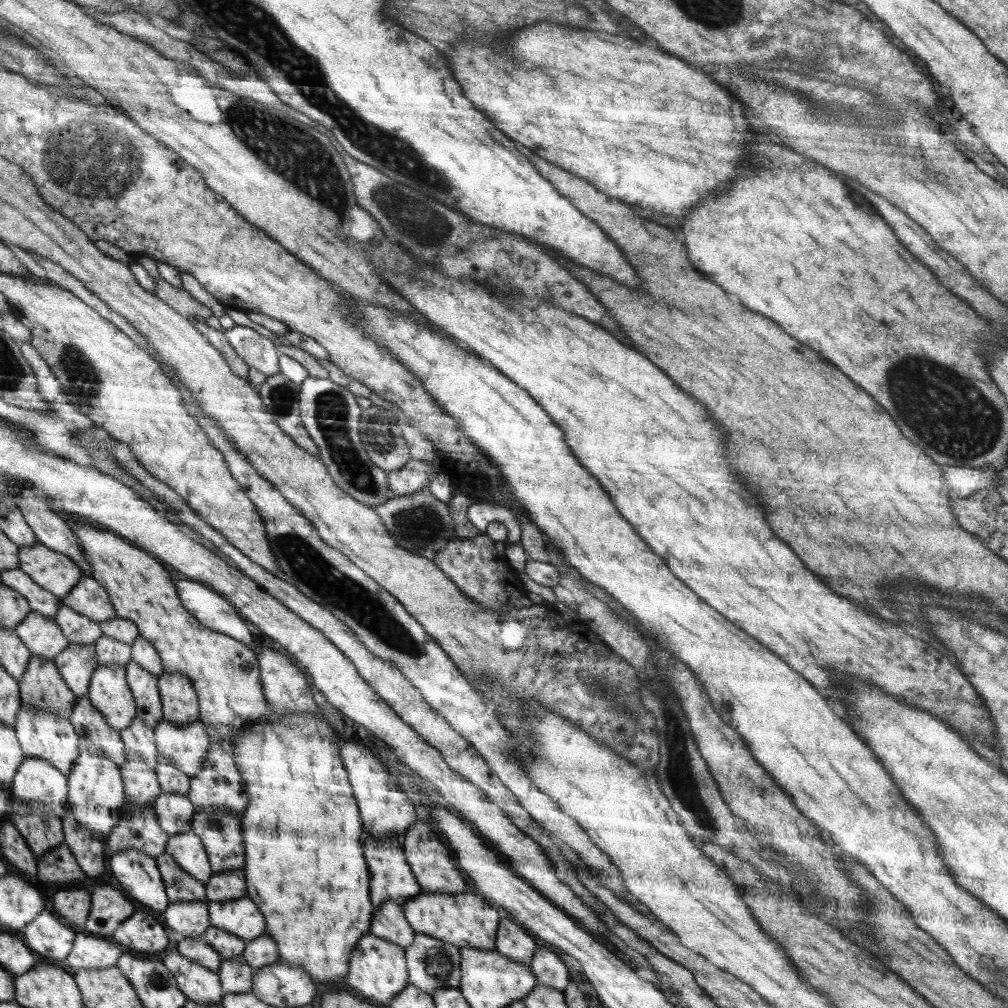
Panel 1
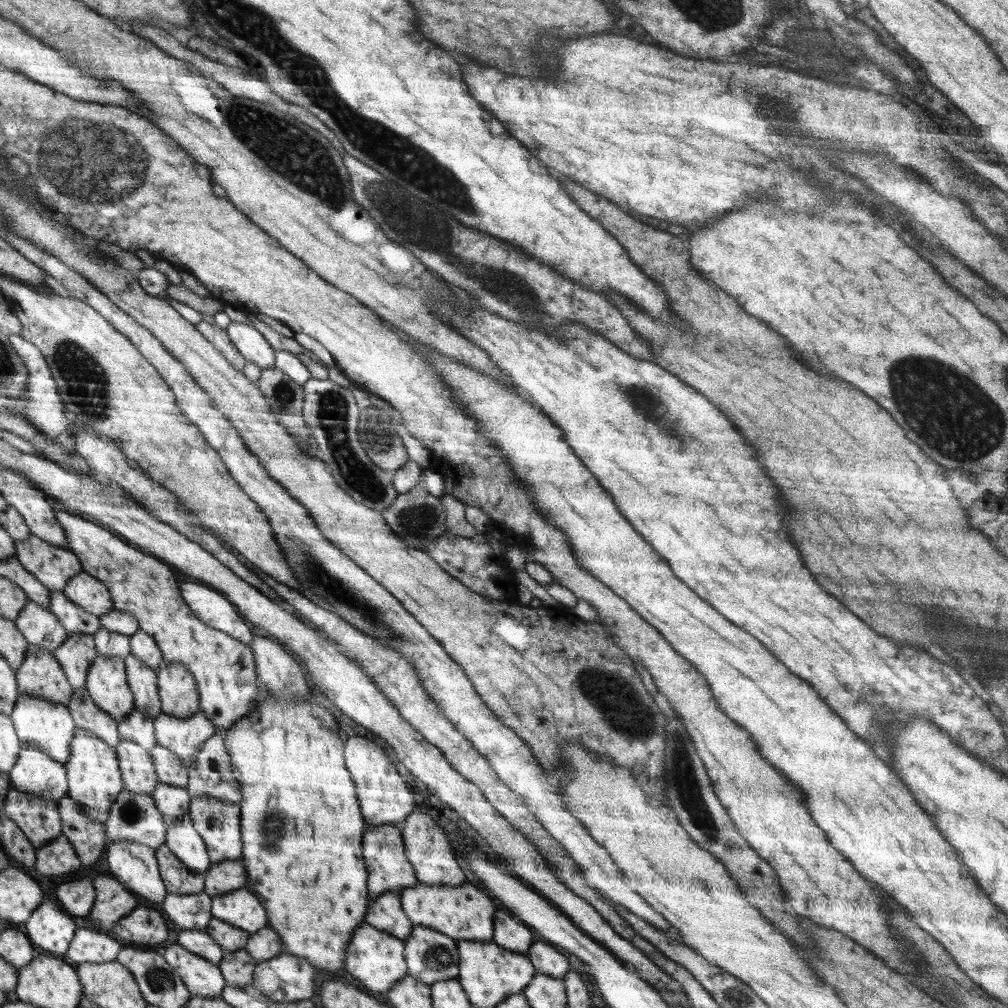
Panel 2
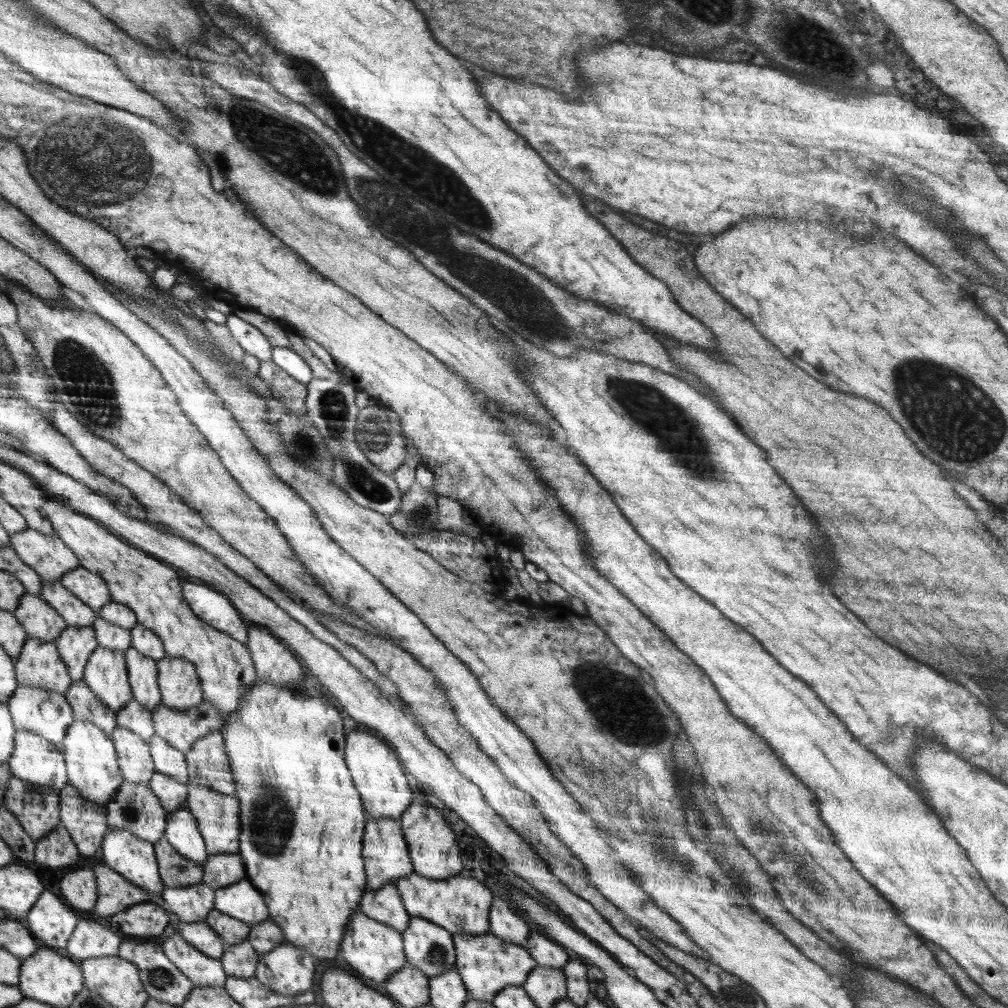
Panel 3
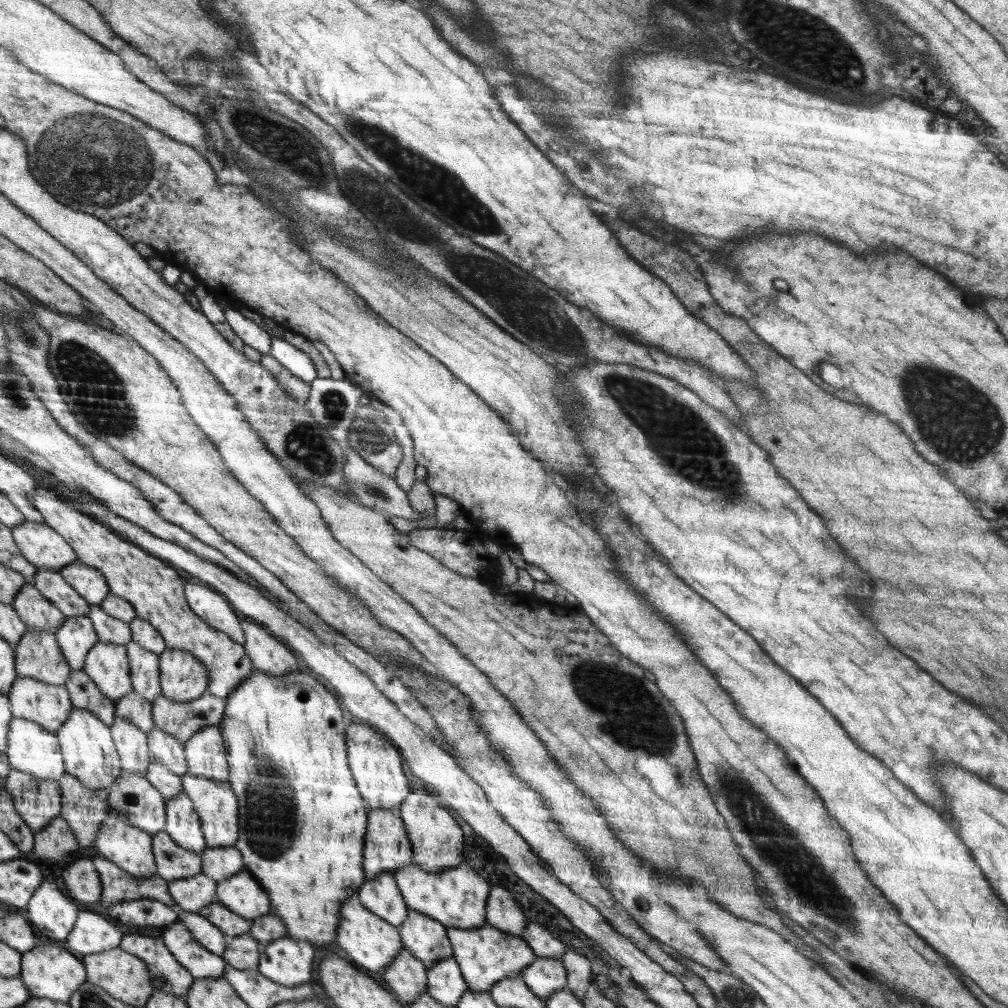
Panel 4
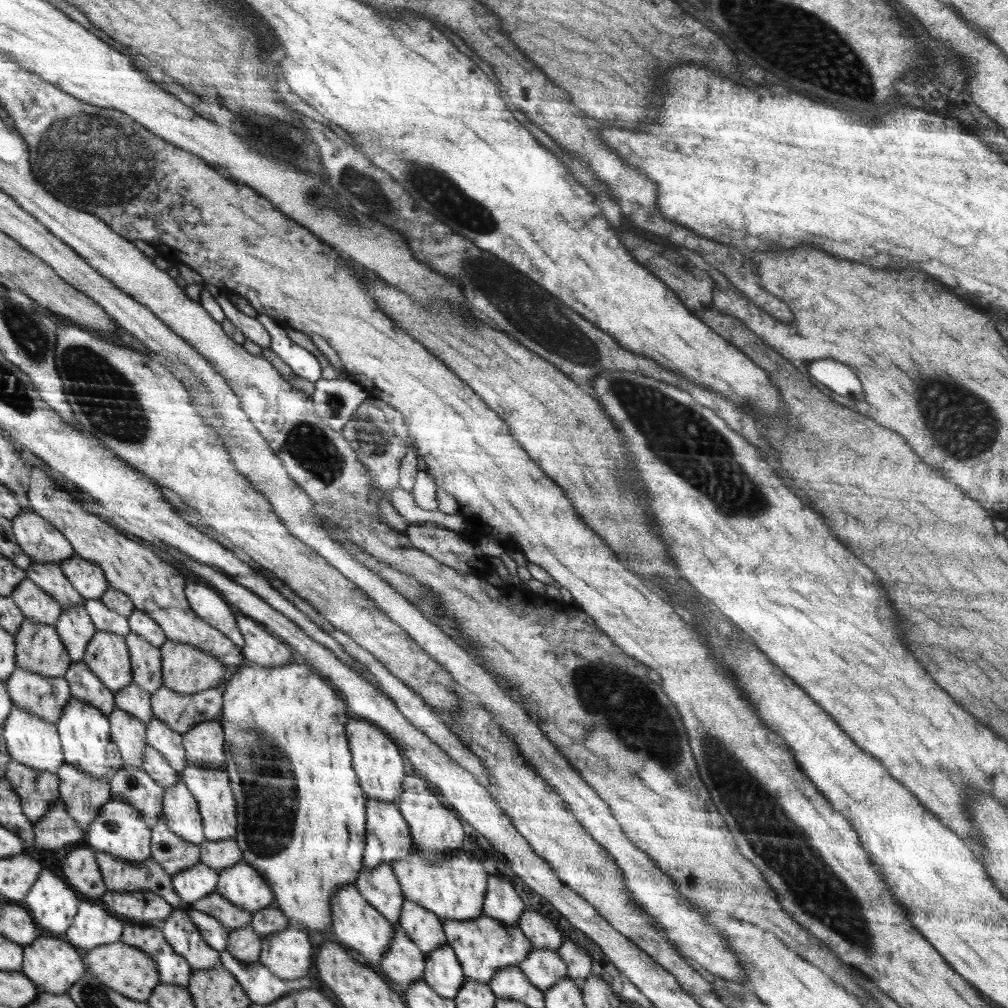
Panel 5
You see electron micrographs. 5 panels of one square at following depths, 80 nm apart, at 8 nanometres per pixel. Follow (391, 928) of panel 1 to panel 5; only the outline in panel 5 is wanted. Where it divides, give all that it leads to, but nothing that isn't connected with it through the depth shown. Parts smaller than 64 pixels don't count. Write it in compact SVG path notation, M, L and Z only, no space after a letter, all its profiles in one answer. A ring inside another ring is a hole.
M380 863L371 869L364 867L355 885L363 897L392 924L399 922L405 896L391 865Z

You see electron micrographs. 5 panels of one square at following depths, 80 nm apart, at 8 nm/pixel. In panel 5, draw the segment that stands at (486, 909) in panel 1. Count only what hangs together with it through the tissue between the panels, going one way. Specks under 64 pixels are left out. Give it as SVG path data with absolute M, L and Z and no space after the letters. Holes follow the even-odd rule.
M412 846L410 855L396 859L390 864L397 876L401 891L406 899L436 913L441 920L474 920L483 914L485 902L486 872L480 860L476 860L467 850L456 851L443 861L429 861Z

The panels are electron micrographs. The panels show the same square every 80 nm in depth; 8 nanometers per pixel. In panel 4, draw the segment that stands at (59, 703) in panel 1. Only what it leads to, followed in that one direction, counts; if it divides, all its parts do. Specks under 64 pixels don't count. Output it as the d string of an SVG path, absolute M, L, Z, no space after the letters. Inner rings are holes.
M27 628L14 652L18 678L32 677L48 684L64 685L71 676L71 666L54 633Z

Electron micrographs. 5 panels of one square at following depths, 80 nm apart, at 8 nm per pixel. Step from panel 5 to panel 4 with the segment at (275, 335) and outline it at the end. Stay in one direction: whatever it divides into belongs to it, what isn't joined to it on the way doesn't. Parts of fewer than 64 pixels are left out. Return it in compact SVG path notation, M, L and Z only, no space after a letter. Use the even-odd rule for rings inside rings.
M275 336L272 339L272 350L269 355L276 357L276 360L279 360L280 364L288 369L288 372L300 377L300 380L310 383L317 377L316 367L311 356L297 346L292 346L286 337Z

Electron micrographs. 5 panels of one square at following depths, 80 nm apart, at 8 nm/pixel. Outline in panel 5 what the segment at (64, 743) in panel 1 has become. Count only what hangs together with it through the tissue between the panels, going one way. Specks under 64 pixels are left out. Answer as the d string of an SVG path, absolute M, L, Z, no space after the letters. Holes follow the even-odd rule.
M16 670L6 682L7 691L11 695L13 704L29 713L43 717L52 724L58 723L62 709L70 702L71 689L64 677L42 676L39 673L23 670Z

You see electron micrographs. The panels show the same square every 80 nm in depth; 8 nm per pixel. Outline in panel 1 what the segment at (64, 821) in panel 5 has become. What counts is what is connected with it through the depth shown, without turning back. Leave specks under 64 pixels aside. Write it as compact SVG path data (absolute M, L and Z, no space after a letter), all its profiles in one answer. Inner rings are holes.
M64 844L39 858L39 877L40 882L48 884L78 884L86 878L75 855Z

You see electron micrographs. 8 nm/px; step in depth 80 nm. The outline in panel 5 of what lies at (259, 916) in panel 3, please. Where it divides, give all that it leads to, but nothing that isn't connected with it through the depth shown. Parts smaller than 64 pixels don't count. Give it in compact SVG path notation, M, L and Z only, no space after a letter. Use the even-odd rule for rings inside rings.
M244 859L221 870L218 876L216 891L232 904L250 911L251 914L272 906L275 892L272 885L267 877Z

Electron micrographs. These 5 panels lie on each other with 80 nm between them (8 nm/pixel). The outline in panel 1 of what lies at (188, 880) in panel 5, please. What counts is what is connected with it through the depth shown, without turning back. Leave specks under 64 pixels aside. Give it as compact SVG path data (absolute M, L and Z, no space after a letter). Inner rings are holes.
M206 901L170 902L163 919L179 937L198 938L211 925L208 909Z

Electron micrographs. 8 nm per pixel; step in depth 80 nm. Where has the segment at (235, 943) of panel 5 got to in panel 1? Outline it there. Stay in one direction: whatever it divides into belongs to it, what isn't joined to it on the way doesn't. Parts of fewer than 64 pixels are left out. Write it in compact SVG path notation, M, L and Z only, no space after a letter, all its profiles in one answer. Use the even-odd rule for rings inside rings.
M243 954L234 958L223 959L218 973L225 996L234 993L245 993L252 988L253 968Z

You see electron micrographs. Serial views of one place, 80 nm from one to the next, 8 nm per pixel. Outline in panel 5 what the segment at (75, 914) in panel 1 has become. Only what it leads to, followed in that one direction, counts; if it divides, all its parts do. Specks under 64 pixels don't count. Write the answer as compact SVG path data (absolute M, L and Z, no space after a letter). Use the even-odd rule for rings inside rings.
M85 842L84 845L76 845L64 858L65 877L80 893L82 900L99 902L108 891L97 853L98 850Z

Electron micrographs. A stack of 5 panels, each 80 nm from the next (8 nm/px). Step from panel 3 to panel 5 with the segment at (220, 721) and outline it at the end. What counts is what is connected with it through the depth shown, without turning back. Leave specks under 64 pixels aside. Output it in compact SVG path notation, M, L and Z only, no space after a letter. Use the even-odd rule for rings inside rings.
M160 687L151 694L151 709L154 718L184 735L198 724L221 716L223 692L214 687L194 695L183 695L171 688Z

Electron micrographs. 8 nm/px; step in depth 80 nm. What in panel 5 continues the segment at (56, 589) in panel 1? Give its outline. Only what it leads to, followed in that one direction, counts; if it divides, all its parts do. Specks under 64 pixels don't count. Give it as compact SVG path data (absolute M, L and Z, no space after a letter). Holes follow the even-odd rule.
M20 511L11 524L18 546L33 562L59 565L75 555L71 542L34 511Z

